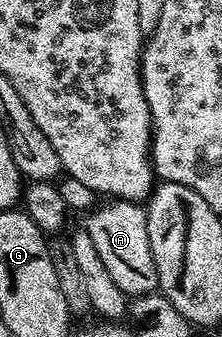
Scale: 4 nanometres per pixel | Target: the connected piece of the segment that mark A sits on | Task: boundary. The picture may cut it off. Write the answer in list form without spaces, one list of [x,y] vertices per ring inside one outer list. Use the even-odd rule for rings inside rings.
[[[106,199],[89,210],[84,222],[86,234],[92,239],[112,283],[120,287],[127,298],[139,297],[158,289],[156,263],[152,263],[152,247],[148,247],[148,227],[146,226],[146,210],[134,201]]]

